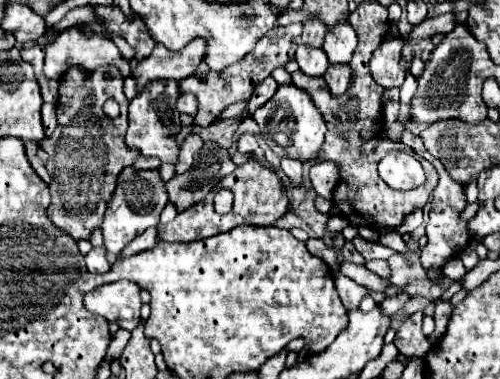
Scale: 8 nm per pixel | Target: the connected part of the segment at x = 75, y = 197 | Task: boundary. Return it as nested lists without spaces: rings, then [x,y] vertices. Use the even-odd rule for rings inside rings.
[[[71,68],[61,78],[59,98],[57,98],[57,128],[55,132],[41,142],[41,148],[49,154],[47,170],[51,174],[49,190],[51,204],[47,214],[51,222],[75,240],[89,240],[95,228],[101,228],[107,202],[111,200],[117,176],[125,166],[139,156],[135,150],[129,150],[125,144],[127,132],[127,98],[121,92],[123,80],[115,68],[99,68],[89,72],[89,78],[83,78],[79,68]],[[115,98],[121,106],[117,118],[109,118],[103,112],[103,104]]]

